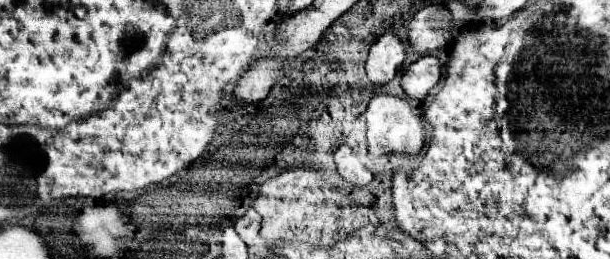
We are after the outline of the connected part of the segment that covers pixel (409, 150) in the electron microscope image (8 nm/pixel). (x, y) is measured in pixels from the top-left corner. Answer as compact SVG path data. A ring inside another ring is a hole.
M390 94L372 96L366 108L366 120L368 120L368 150L370 156L374 158L390 156L390 154L418 154L428 136L428 128L422 118L422 112L414 108L408 100Z

